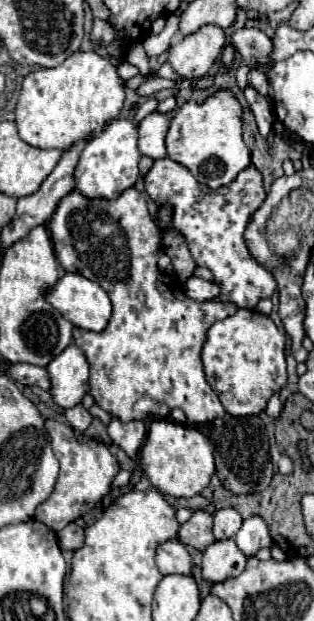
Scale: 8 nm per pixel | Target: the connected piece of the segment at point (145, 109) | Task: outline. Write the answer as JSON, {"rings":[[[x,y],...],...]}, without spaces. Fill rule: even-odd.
{"rings":[[[147,98],[147,100],[137,108],[133,122],[135,122],[135,124],[139,124],[145,116],[149,116],[151,112],[155,112],[155,108],[157,108],[157,100],[155,100],[155,98]]]}

